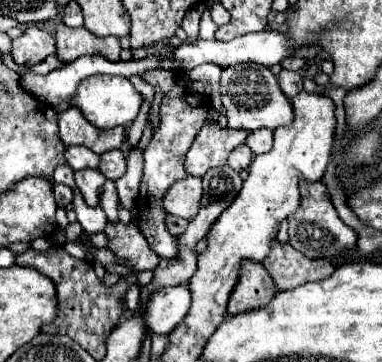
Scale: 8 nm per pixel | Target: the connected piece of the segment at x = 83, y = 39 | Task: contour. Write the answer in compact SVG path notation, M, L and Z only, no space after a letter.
M65 23L57 25L57 33L55 33L55 41L57 41L57 57L63 63L75 61L77 57L83 55L103 55L109 61L119 59L119 39L95 39L95 35L91 35L85 27L79 29L71 29Z

